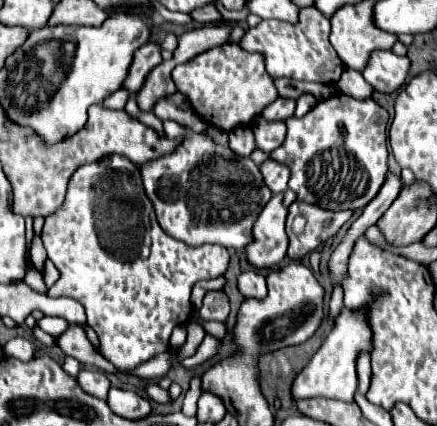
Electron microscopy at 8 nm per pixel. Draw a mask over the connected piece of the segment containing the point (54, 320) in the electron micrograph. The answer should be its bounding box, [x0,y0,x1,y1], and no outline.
[37,315,67,337]

